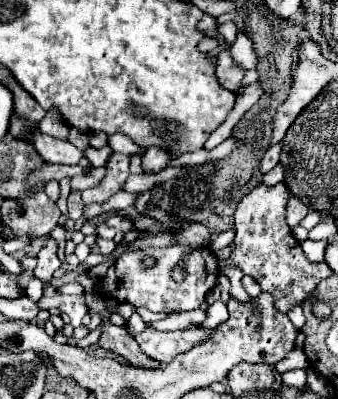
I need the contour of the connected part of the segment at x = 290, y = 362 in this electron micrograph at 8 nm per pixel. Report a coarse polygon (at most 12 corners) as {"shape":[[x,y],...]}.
{"shape":[[294,348],[276,364],[280,374],[294,368],[308,368],[308,358],[300,348]]}

